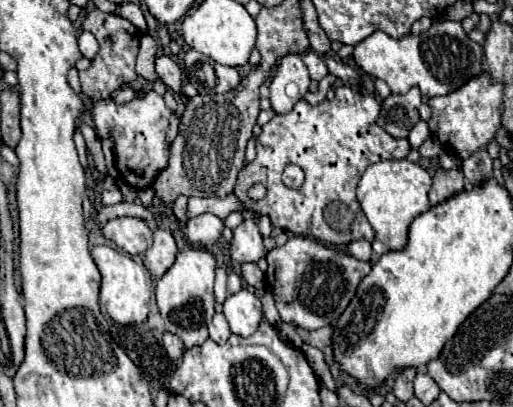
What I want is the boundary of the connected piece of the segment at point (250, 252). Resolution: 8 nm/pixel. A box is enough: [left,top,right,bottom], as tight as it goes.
[230,218,266,264]

